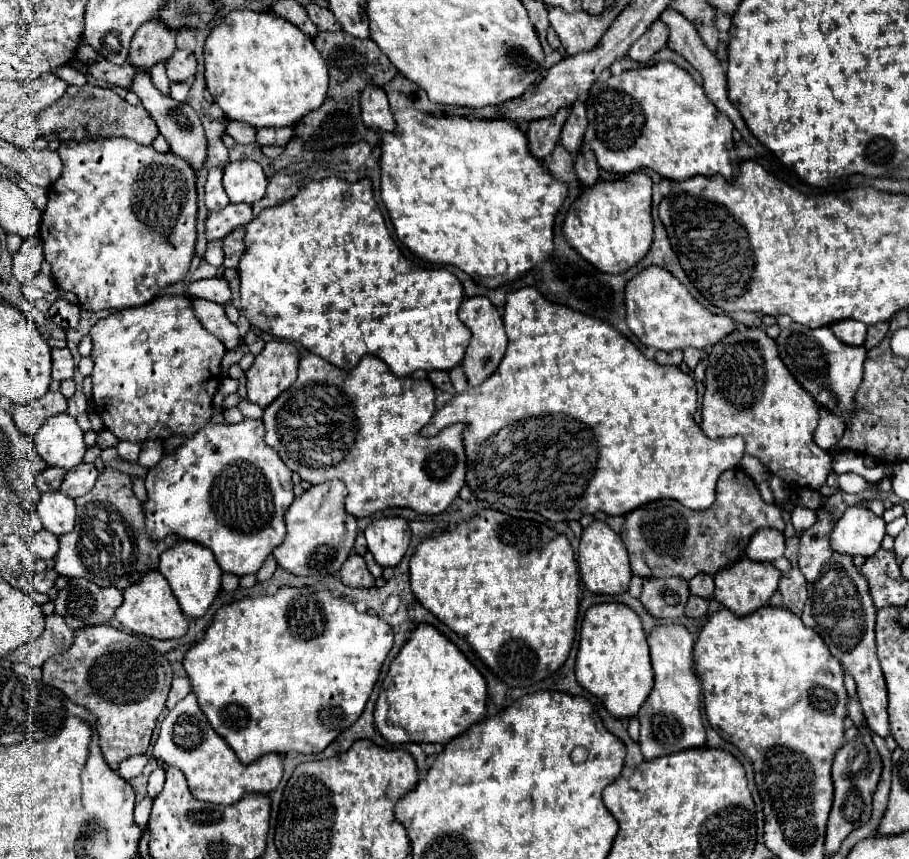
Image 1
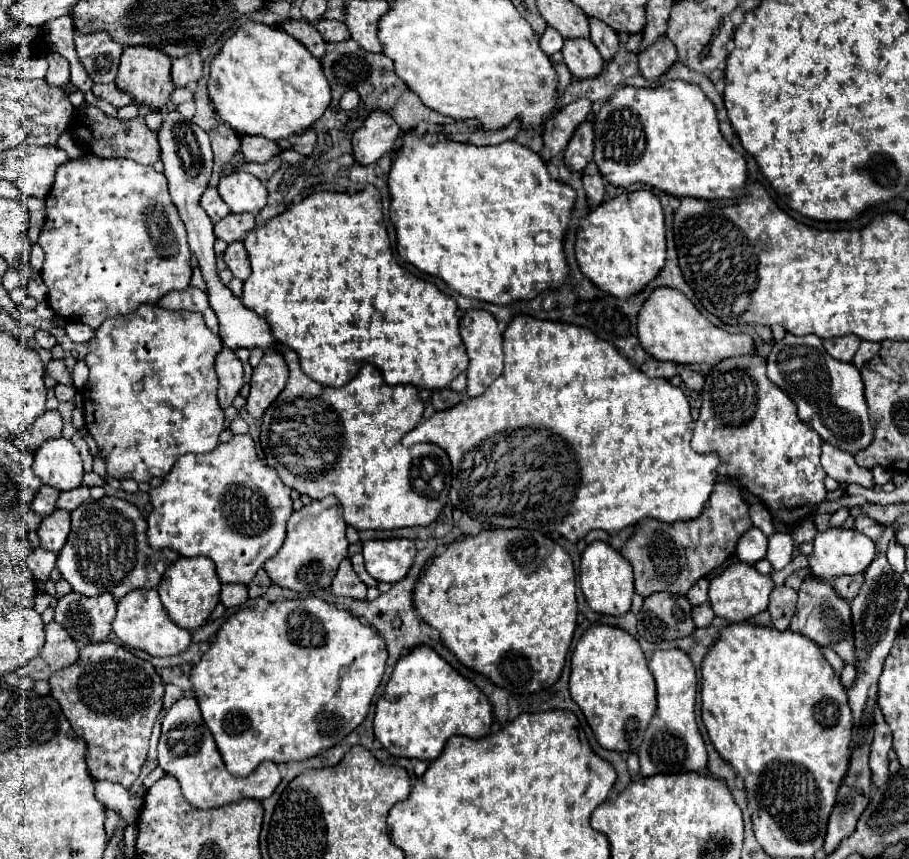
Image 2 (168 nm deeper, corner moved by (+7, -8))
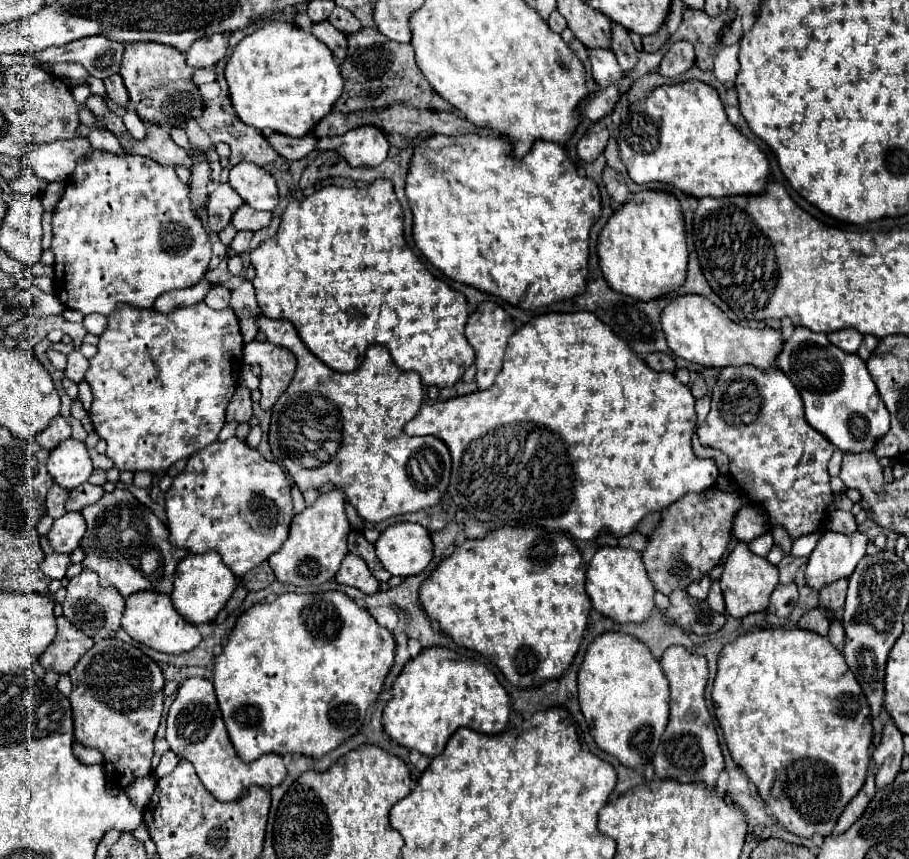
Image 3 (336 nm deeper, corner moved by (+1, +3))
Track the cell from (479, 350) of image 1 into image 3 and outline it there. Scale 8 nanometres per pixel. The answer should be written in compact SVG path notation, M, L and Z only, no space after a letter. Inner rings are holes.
M493 301L481 303L477 307L477 311L473 315L469 315L469 321L465 325L465 337L477 353L475 383L477 383L479 389L489 389L493 385L493 381L495 381L495 377L497 377L497 373L501 371L501 365L503 365L503 355L505 355L509 335L513 335L513 333L515 333L515 323L513 323L511 315Z

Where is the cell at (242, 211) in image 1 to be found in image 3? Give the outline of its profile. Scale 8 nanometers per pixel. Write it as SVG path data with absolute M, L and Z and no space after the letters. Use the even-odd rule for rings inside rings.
M241 205L237 213L233 215L233 225L237 231L259 231L263 227L269 227L273 219L273 213L269 211L255 211L249 205Z

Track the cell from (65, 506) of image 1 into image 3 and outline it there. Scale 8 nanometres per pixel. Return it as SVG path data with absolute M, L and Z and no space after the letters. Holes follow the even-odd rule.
M65 513L63 517L55 519L47 539L51 541L51 547L57 553L71 555L71 551L79 547L83 535L85 535L85 519L81 517L81 513Z

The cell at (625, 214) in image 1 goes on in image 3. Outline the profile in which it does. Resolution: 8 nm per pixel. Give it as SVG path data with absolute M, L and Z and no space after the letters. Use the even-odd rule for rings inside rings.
M641 191L617 209L599 237L599 265L611 289L639 301L663 297L685 283L687 237L679 201L663 191Z

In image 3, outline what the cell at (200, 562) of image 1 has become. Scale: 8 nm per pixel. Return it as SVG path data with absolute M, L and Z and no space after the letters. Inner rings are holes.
M207 551L207 553L201 553L201 555L189 553L177 565L171 601L177 609L177 613L181 613L181 617L185 617L185 621L189 621L193 625L213 623L215 617L219 615L219 611L229 601L229 597L233 595L235 587L237 587L237 577L221 561L221 555L217 551Z

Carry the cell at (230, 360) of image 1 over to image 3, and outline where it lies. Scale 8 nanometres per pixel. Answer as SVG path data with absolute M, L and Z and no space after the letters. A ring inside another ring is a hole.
M243 281L241 287L231 291L231 299L229 299L229 307L237 313L239 323L241 323L241 333L245 343L249 343L251 339L255 339L259 325L257 325L257 317L261 315L257 299L255 299L255 291L253 291L253 283L251 281Z

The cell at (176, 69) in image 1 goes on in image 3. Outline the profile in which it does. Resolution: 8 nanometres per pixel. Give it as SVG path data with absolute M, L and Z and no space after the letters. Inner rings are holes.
M213 35L205 37L201 41L195 41L191 49L185 53L187 63L195 69L199 67L213 67L217 61L221 61L229 47L229 35Z

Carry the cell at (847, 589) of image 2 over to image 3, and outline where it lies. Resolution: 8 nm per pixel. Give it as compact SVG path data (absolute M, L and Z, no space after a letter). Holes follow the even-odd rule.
M847 579L835 581L835 585L827 585L825 589L819 591L819 607L831 611L831 613L841 613L843 601L845 601L845 591L847 591Z

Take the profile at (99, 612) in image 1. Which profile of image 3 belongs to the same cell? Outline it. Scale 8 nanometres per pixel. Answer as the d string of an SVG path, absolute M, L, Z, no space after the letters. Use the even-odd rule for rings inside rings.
M83 569L83 573L73 577L67 585L67 599L63 601L63 615L79 631L83 631L95 641L115 637L117 629L121 627L123 609L125 609L125 599L121 597L121 593L117 593L117 589L111 589L111 587L101 587L99 577L97 573L93 573L93 569Z

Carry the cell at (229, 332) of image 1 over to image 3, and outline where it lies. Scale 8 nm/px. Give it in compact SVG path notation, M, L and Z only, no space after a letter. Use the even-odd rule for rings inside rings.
M237 387L235 395L233 395L233 401L229 403L227 407L227 421L235 421L235 423L247 423L253 415L253 409L251 409L251 395L249 395L249 389L247 387Z

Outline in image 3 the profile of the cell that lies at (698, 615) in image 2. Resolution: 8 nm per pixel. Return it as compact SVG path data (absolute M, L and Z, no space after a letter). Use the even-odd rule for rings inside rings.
M719 581L711 583L711 591L709 591L709 597L707 597L707 603L709 603L709 607L713 611L725 613L725 601L723 601L723 593L721 593L721 587L719 587Z

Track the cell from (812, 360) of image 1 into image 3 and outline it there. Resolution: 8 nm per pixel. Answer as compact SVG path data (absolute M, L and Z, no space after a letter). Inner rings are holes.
M797 327L793 337L785 341L777 367L789 379L793 379L791 383L801 393L807 423L843 453L873 451L875 443L889 431L889 413L883 409L883 401L879 401L875 411L869 405L871 397L879 393L865 367L865 361L835 347L825 333L813 333Z

